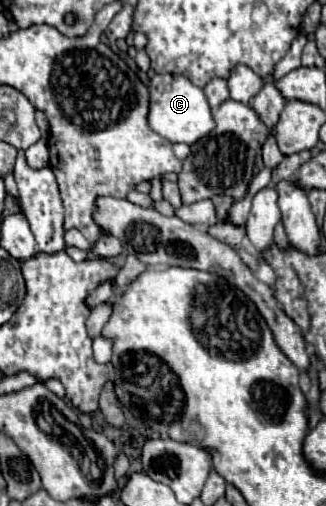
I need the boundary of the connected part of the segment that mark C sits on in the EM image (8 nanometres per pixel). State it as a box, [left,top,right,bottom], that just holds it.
[149,74,215,144]

